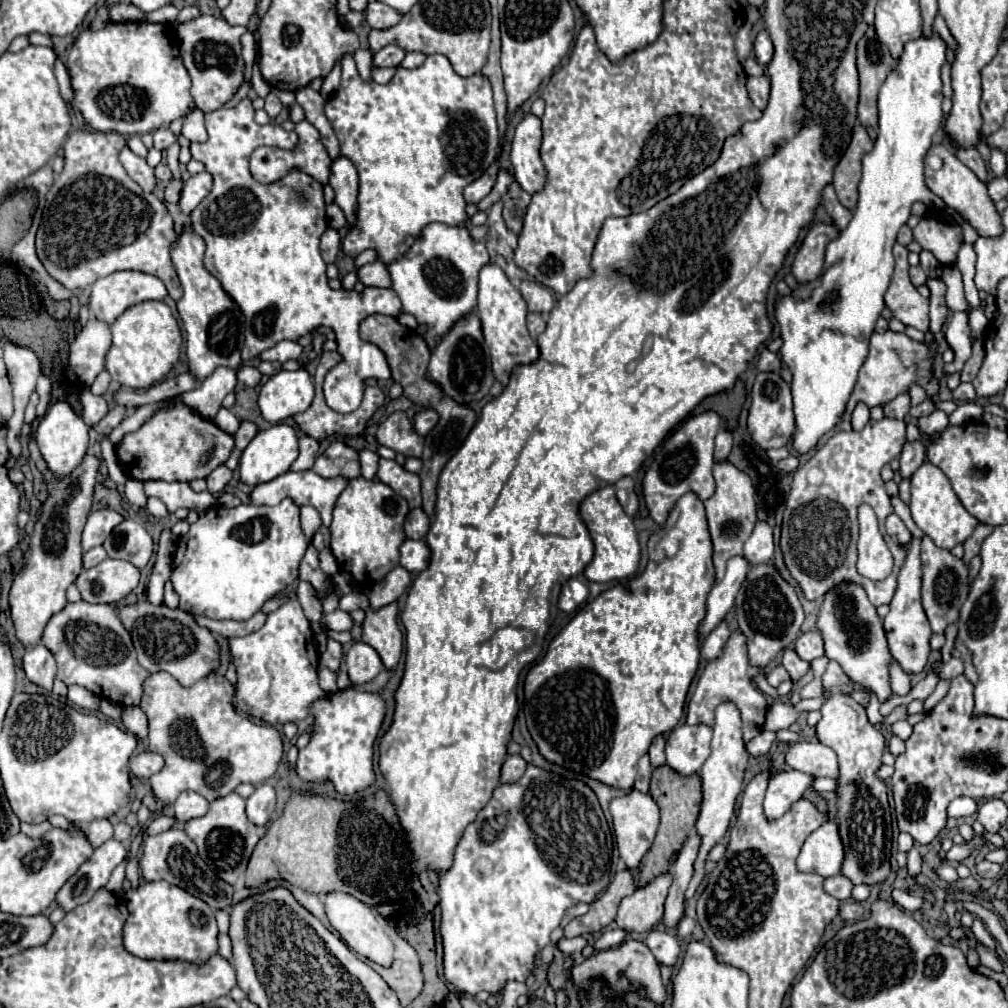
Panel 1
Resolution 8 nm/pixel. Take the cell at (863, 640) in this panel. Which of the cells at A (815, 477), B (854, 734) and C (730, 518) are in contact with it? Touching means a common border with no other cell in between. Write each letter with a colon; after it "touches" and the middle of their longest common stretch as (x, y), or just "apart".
A: touches (856, 583)
B: touches (842, 669)
C: apart

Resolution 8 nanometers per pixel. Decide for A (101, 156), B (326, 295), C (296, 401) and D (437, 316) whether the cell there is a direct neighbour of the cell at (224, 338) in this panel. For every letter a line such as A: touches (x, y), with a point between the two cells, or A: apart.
A: touches (174, 268)
B: touches (223, 288)
C: apart
D: apart

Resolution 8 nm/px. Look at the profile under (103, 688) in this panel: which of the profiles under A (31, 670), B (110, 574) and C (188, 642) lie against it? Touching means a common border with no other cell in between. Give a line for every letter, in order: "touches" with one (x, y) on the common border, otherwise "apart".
A: touches (53, 656)
B: touches (98, 603)
C: touches (131, 640)

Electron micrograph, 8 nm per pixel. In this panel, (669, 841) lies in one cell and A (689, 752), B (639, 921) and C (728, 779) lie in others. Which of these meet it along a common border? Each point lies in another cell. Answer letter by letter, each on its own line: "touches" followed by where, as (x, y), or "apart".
A: touches (680, 773)
B: touches (652, 880)
C: touches (700, 802)

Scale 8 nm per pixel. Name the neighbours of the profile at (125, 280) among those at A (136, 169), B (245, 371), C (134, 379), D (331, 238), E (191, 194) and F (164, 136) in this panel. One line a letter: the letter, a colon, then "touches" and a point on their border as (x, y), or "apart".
A: apart
B: apart
C: touches (133, 305)
D: apart
E: apart
F: apart

